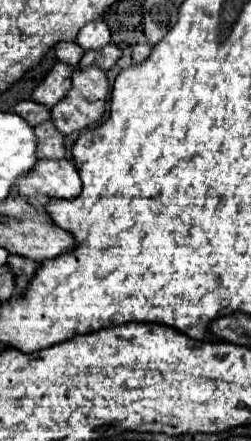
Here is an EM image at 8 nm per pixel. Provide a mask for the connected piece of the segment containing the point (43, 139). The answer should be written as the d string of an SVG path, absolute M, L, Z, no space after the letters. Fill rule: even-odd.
M52 120L38 124L36 136L38 136L38 156L40 158L64 158L66 154L64 136L56 130Z

